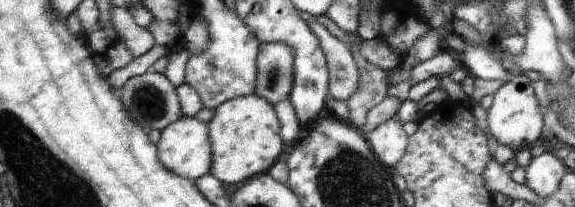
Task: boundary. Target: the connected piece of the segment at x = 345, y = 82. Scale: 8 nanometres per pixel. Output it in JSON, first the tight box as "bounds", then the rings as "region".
{"bounds":[307,23,359,102],"region":[[[307,23],[311,33],[318,39],[329,72],[329,96],[334,101],[348,102],[356,93],[359,74],[348,45],[333,37],[320,23]]]}

